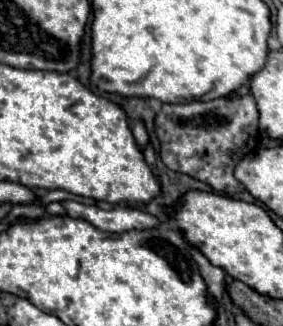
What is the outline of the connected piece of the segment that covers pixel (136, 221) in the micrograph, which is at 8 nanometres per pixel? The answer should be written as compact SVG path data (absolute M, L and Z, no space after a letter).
M65 200L61 202L71 218L81 218L93 224L99 230L105 232L127 232L127 230L145 230L153 228L157 224L157 218L151 214L139 210L139 208L129 208L129 206L119 206L113 210L103 210L99 206L85 206L81 202Z

